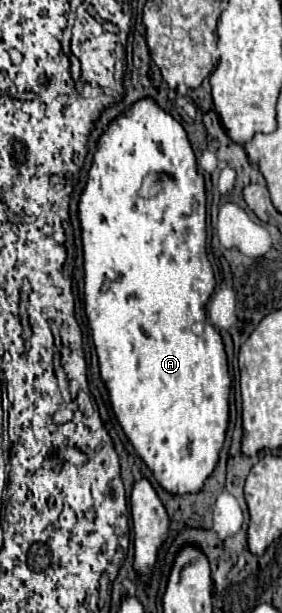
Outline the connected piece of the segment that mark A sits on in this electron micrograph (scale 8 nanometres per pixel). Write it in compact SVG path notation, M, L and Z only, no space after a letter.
M144 98L144 100L136 102L124 116L116 118L98 142L98 152L96 152L94 164L88 172L86 190L80 198L78 210L80 210L80 224L82 224L84 272L86 272L84 308L86 308L88 324L92 330L92 342L94 342L96 354L98 354L100 376L108 390L110 406L112 406L116 420L122 426L126 438L130 440L130 444L134 446L134 450L142 458L142 462L150 468L150 472L154 474L158 484L168 494L176 494L176 496L196 494L204 488L204 482L214 472L218 458L220 458L220 450L226 440L228 418L230 418L228 396L230 396L232 382L230 382L230 374L228 374L228 362L226 362L222 336L206 320L206 302L210 300L210 294L214 292L214 286L216 286L214 272L212 272L212 266L206 256L206 192L204 192L204 178L196 166L196 156L190 148L188 136L186 136L184 128L180 126L180 122L176 122L170 114L160 110L152 98Z

